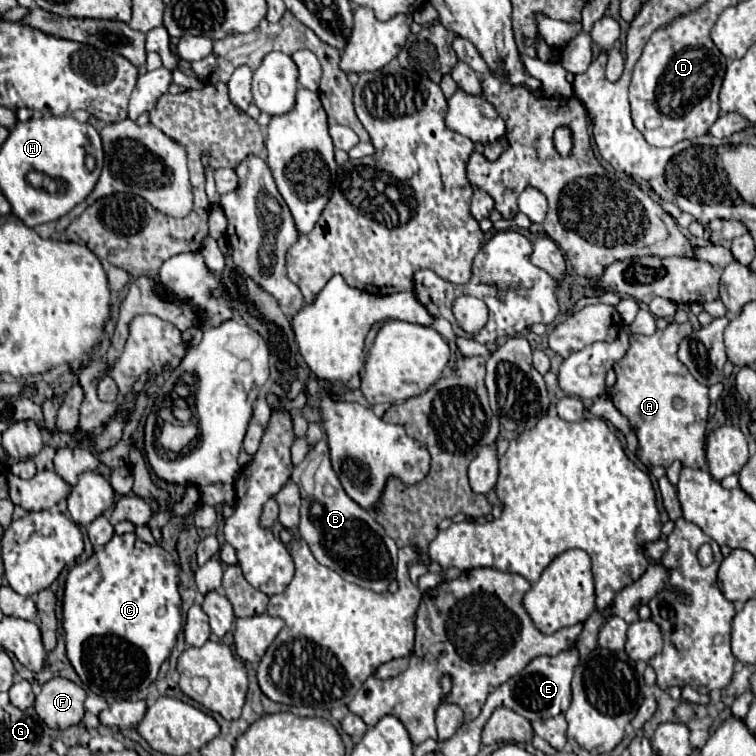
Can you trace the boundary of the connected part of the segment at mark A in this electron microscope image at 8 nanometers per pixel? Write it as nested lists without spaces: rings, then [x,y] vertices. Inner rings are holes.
[[[668,324],[666,330],[656,330],[652,336],[630,336],[628,354],[614,364],[616,384],[610,390],[612,404],[624,414],[640,442],[638,458],[644,466],[668,468],[678,456],[690,468],[704,468],[706,418],[708,418],[708,386],[702,386],[688,374],[688,368],[678,360],[678,344],[692,332],[692,324]],[[680,396],[684,408],[676,410],[672,400]]]

